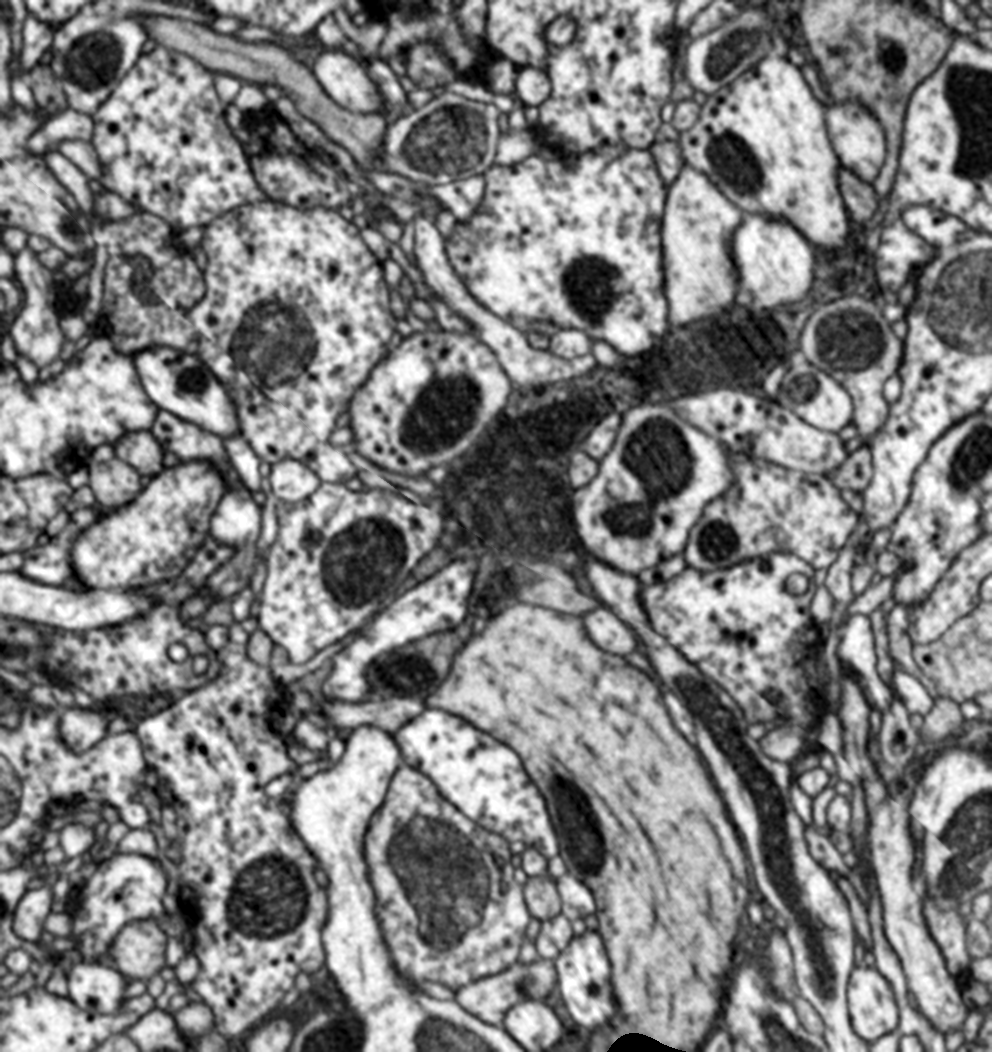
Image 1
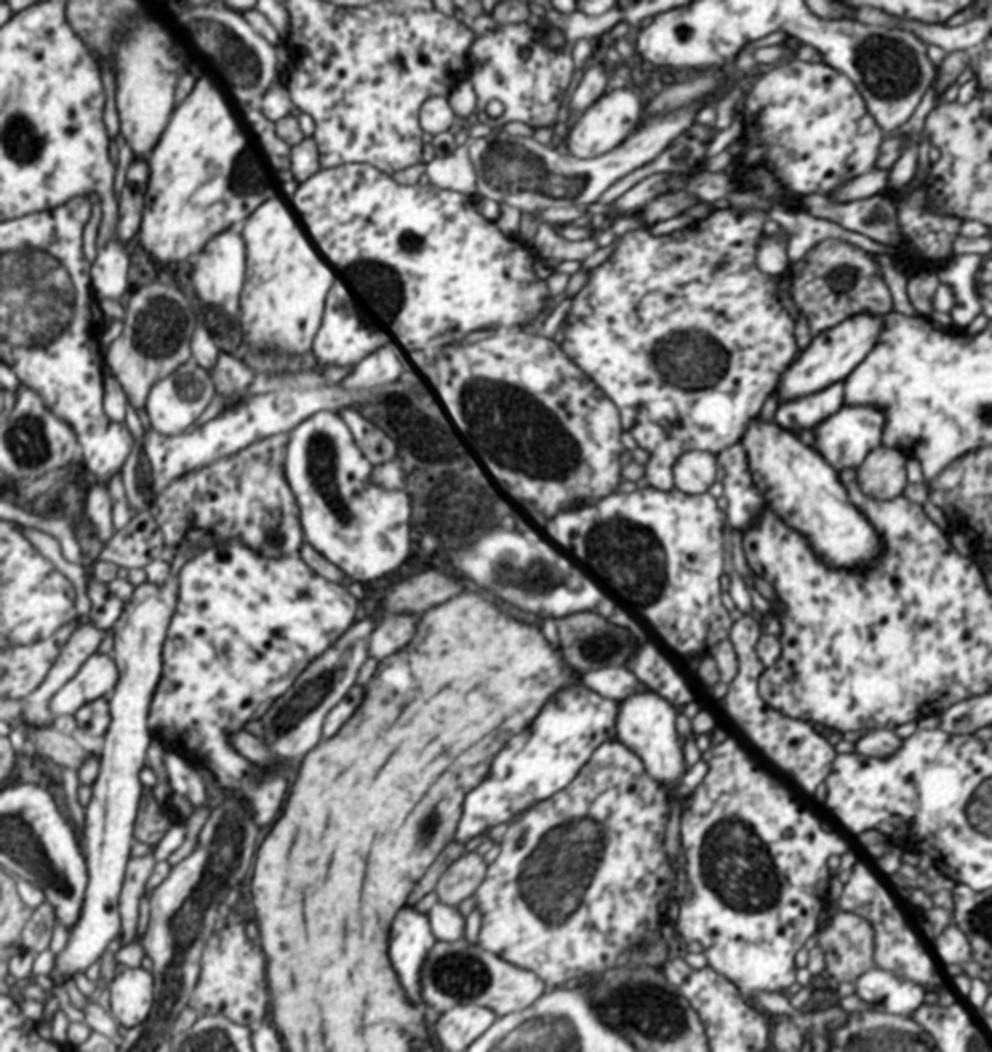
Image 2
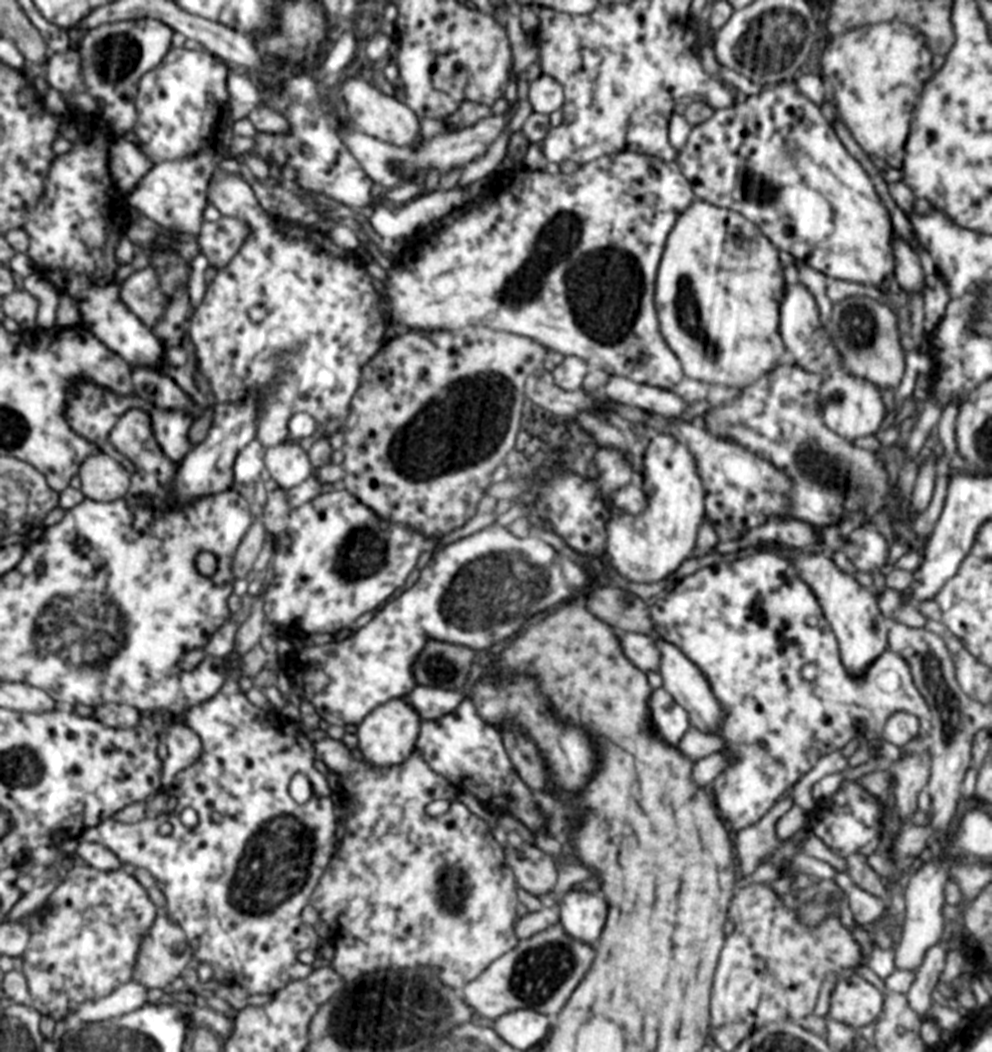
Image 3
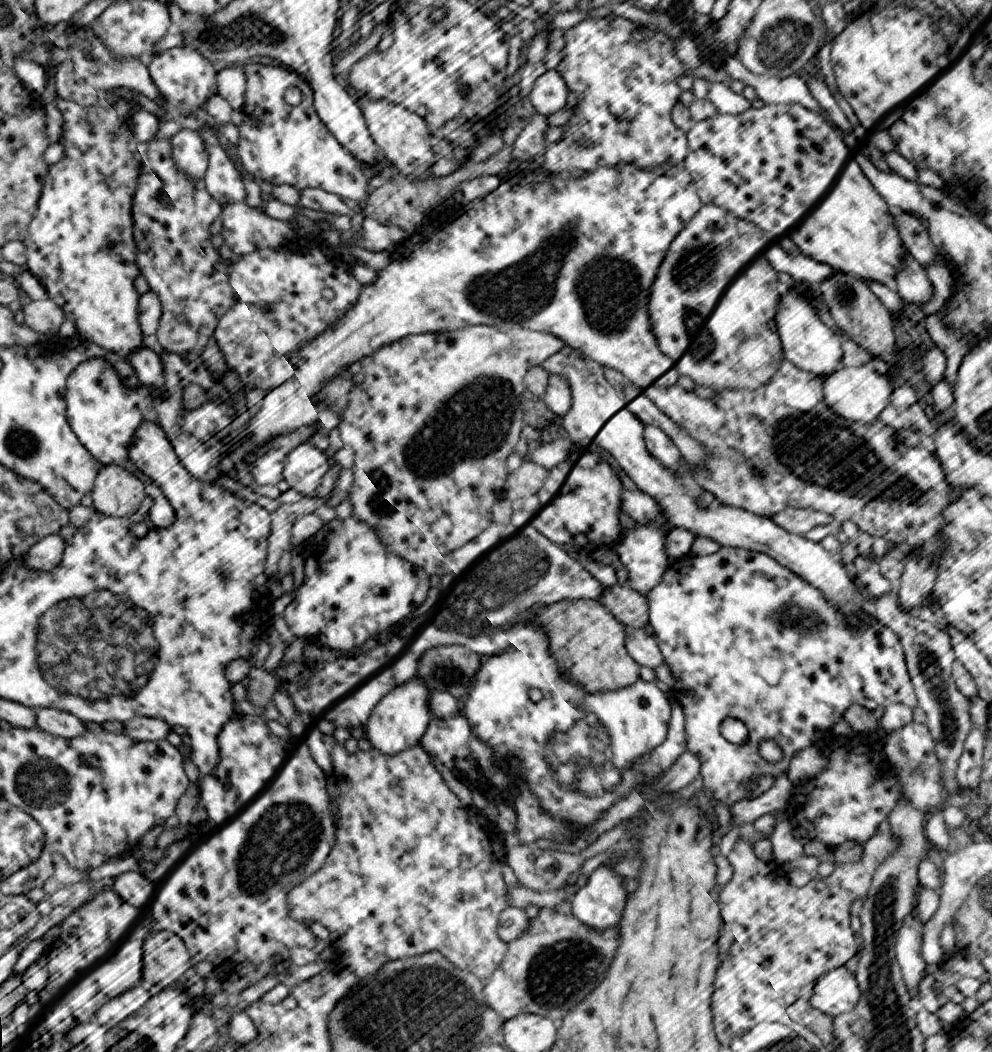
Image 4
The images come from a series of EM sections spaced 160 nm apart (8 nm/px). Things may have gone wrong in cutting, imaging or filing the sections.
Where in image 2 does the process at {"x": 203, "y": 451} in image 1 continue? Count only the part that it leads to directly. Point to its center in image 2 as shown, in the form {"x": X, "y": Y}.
{"x": 805, "y": 413}

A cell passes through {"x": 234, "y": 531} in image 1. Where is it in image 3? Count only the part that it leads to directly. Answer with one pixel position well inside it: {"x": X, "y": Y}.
{"x": 250, "y": 462}

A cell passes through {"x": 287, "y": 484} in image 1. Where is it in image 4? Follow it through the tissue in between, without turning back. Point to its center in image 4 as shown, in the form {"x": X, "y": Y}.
{"x": 306, "y": 465}

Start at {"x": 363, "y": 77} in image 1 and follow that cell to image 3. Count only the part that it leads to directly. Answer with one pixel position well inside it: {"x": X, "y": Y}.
{"x": 381, "y": 117}

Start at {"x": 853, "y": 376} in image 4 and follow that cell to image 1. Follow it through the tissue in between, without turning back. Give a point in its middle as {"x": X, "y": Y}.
{"x": 813, "y": 395}

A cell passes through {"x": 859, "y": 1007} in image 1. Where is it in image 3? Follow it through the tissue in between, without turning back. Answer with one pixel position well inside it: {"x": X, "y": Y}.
{"x": 856, "y": 1003}

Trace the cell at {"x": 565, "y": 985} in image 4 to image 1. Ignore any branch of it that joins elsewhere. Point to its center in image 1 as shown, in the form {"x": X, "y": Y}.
{"x": 489, "y": 999}

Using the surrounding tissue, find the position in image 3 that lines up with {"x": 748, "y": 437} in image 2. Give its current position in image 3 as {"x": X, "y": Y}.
{"x": 232, "y": 439}

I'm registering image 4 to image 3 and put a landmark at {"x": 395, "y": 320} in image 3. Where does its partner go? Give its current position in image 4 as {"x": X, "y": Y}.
{"x": 395, "y": 318}

